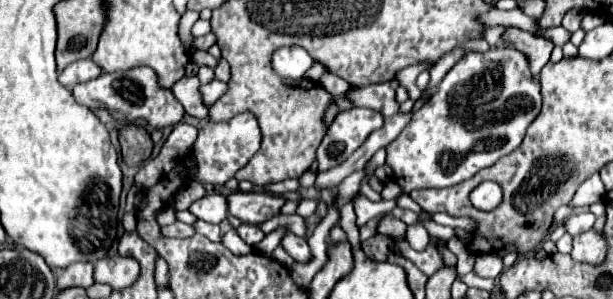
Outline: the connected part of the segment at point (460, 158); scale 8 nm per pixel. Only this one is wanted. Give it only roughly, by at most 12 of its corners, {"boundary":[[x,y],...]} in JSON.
{"boundary":[[521,50],[467,54],[387,146],[409,194],[519,148],[541,110]]}

